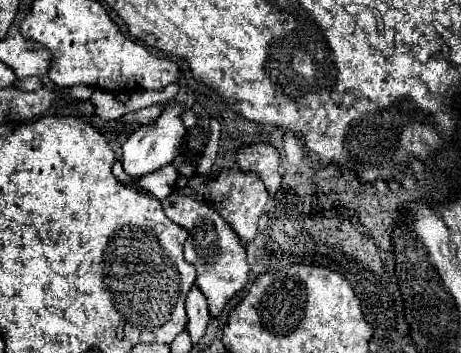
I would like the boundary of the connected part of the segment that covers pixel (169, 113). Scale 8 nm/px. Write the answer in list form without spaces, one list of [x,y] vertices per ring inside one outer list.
[[[172,103],[164,109],[164,113],[150,125],[140,125],[138,129],[134,129],[134,133],[126,139],[126,143],[122,145],[122,167],[128,175],[132,177],[140,177],[144,173],[152,173],[168,163],[172,163],[172,159],[180,153],[180,143],[182,137],[186,135],[186,127],[182,123],[182,111],[184,105],[182,103]]]

